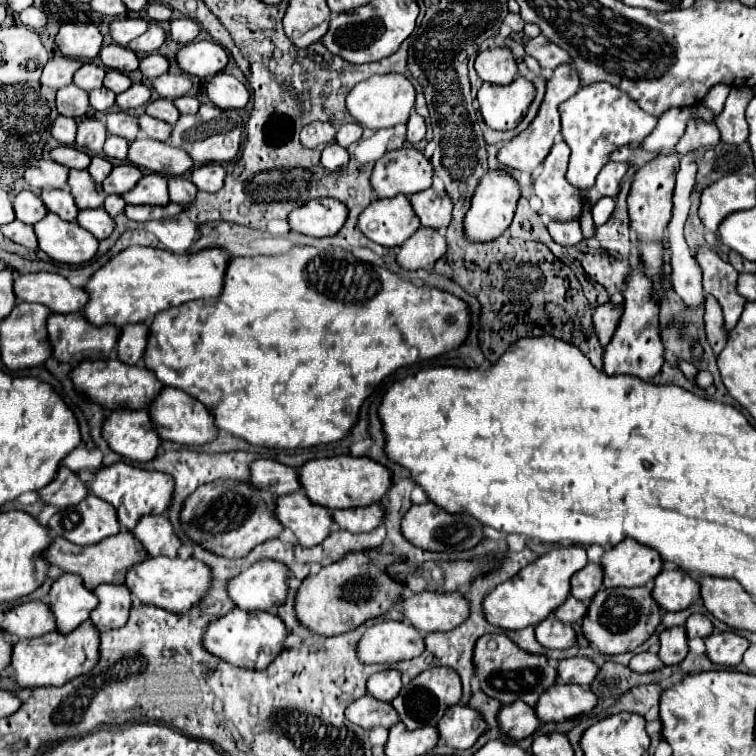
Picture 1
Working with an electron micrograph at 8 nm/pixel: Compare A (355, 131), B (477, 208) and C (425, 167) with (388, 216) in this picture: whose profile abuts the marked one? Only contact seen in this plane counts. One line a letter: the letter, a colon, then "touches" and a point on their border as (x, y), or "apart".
A: apart
B: apart
C: touches (394, 196)

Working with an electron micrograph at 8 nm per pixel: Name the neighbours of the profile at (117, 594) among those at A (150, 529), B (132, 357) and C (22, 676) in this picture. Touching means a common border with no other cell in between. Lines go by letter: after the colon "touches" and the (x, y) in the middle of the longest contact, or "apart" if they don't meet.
A: apart
B: apart
C: touches (94, 624)

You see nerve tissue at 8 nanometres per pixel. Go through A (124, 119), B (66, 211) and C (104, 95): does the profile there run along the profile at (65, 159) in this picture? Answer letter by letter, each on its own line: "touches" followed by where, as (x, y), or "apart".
A: apart
B: apart
C: apart

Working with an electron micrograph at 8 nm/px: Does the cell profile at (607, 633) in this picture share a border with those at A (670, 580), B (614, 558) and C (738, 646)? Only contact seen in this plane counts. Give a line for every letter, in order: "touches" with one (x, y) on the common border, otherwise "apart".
A: touches (656, 599)
B: touches (626, 586)
C: apart

